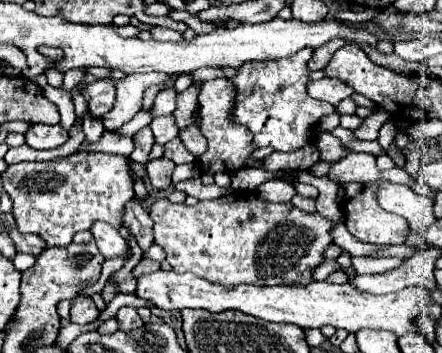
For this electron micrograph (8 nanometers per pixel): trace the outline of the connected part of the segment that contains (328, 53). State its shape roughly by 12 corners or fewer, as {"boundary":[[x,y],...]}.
{"boundary":[[341,38],[329,40],[313,52],[311,70],[325,68],[333,52],[345,42]]}

